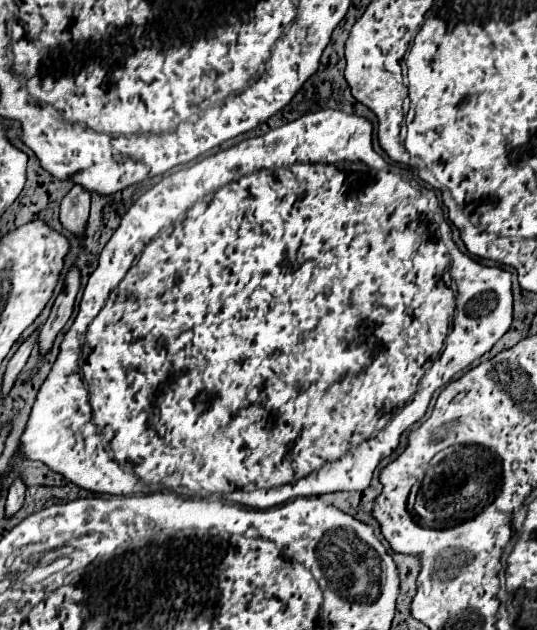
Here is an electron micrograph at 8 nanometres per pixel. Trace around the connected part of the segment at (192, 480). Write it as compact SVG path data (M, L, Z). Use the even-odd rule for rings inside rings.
M322 109L316 111L316 113L308 113L308 115L302 115L300 119L296 119L296 121L292 121L292 123L286 123L286 125L282 125L282 127L278 127L278 129L272 129L272 131L268 131L266 135L262 135L262 137L254 137L254 139L246 139L246 141L240 141L238 145L234 145L234 147L230 147L230 149L224 149L224 151L220 151L220 153L216 153L216 155L210 155L210 157L206 157L206 159L202 159L202 161L198 161L198 163L194 163L192 167L186 167L186 169L182 169L182 171L176 171L176 173L172 173L172 175L168 175L168 177L164 177L158 185L154 185L150 191L146 191L142 197L138 197L136 201L134 201L134 205L126 211L126 215L122 217L122 223L120 223L120 227L114 231L114 235L112 235L112 239L106 243L106 247L102 249L102 253L100 253L100 261L98 261L98 267L96 267L96 271L90 275L90 279L88 279L88 283L86 283L86 289L84 289L84 295L82 295L82 301L80 301L80 309L78 309L78 315L76 315L76 319L74 319L74 323L72 323L72 327L68 329L68 333L64 335L64 339L62 339L62 343L60 343L60 353L58 353L58 359L54 361L54 365L52 365L52 369L50 369L50 373L48 373L48 377L46 377L46 381L42 383L42 387L40 387L40 391L38 391L38 397L36 397L36 401L34 401L34 407L32 407L32 413L30 413L30 419L28 419L28 425L26 425L26 429L24 429L24 433L22 433L22 437L20 437L20 447L18 447L18 457L24 457L24 459L30 459L30 461L42 461L44 465L48 465L52 471L56 471L56 473L62 473L68 481L72 481L74 485L78 485L80 489L86 489L86 491L92 491L92 493L108 493L108 495L132 495L132 493L138 493L138 491L142 491L142 493L146 493L146 491L156 491L156 489L186 489L186 491L190 491L190 493L194 493L194 495L198 495L200 491L206 491L206 493L216 493L216 495L226 495L226 493L230 493L230 495L226 495L226 499L228 501L232 501L232 503L238 503L238 505L244 505L244 507L252 507L252 509L270 509L270 507L266 507L268 505L268 501L270 499L274 499L274 503L278 503L278 499L276 497L282 497L282 499L286 499L286 497L292 497L292 499L296 499L296 497L312 497L312 495L322 495L322 493L332 493L332 491L362 491L362 489L366 489L368 485L370 485L370 479L372 479L372 473L374 473L374 469L378 467L378 463L384 459L384 457L388 457L396 447L398 447L398 441L400 441L400 436L412 425L412 423L416 423L418 419L422 419L422 415L426 413L426 409L428 409L428 403L430 403L430 399L432 399L432 395L434 395L434 391L436 389L440 389L440 387L446 387L450 381L452 381L452 377L456 375L456 373L460 373L462 369L466 369L468 365L472 365L476 359L480 359L486 351L490 351L490 347L510 329L510 325L512 325L512 305L514 305L514 299L512 299L512 273L510 271L506 271L506 269L500 269L499 266L496 265L484 265L479 261L474 261L472 257L468 257L468 255L464 255L462 251L458 251L458 247L454 245L454 243L450 243L450 259L448 259L448 249L446 249L446 245L442 243L442 239L440 237L436 237L434 235L434 231L432 231L432 221L430 221L430 213L428 213L428 203L424 201L424 205L406 205L402 199L428 199L420 189L414 189L408 181L404 181L402 179L402 175L398 175L398 173L394 173L392 171L392 167L372 149L372 123L366 119L366 117L358 117L358 115L348 115L348 113L342 113L342 111L336 109ZM394 213L398 213L400 215L400 221L396 221L396 223L392 223L392 217L394 217ZM452 279L454 279L454 283L456 283L456 291L458 291L458 295L456 295L456 311L454 311L454 323L452 323L452 303L454 303L454 295L452 295ZM84 333L86 333L86 341L84 341L84 347L82 347L82 367L84 367L84 377L82 377L82 369L80 369L80 365L78 365L78 359L80 359L80 341L82 341L82 337L84 337ZM116 461L124 467L124 469L130 469L134 475L130 475L130 473L126 473ZM292 469L296 469L296 473L304 473L306 475L306 469L310 471L310 475L306 475L306 479L298 479L298 483L288 483L286 487L276 487L276 485L282 485L282 483L286 483L286 481L290 481L290 477L292 477L292 473L288 473L288 471L292 471Z

